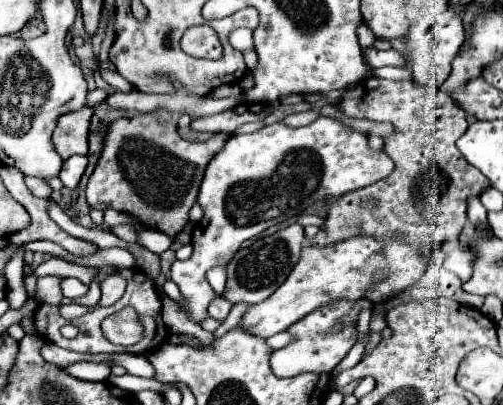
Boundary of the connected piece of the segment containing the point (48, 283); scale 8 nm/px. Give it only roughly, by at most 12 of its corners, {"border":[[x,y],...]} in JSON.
{"border":[[57,276],[37,280],[37,300],[59,304],[63,294]]}

